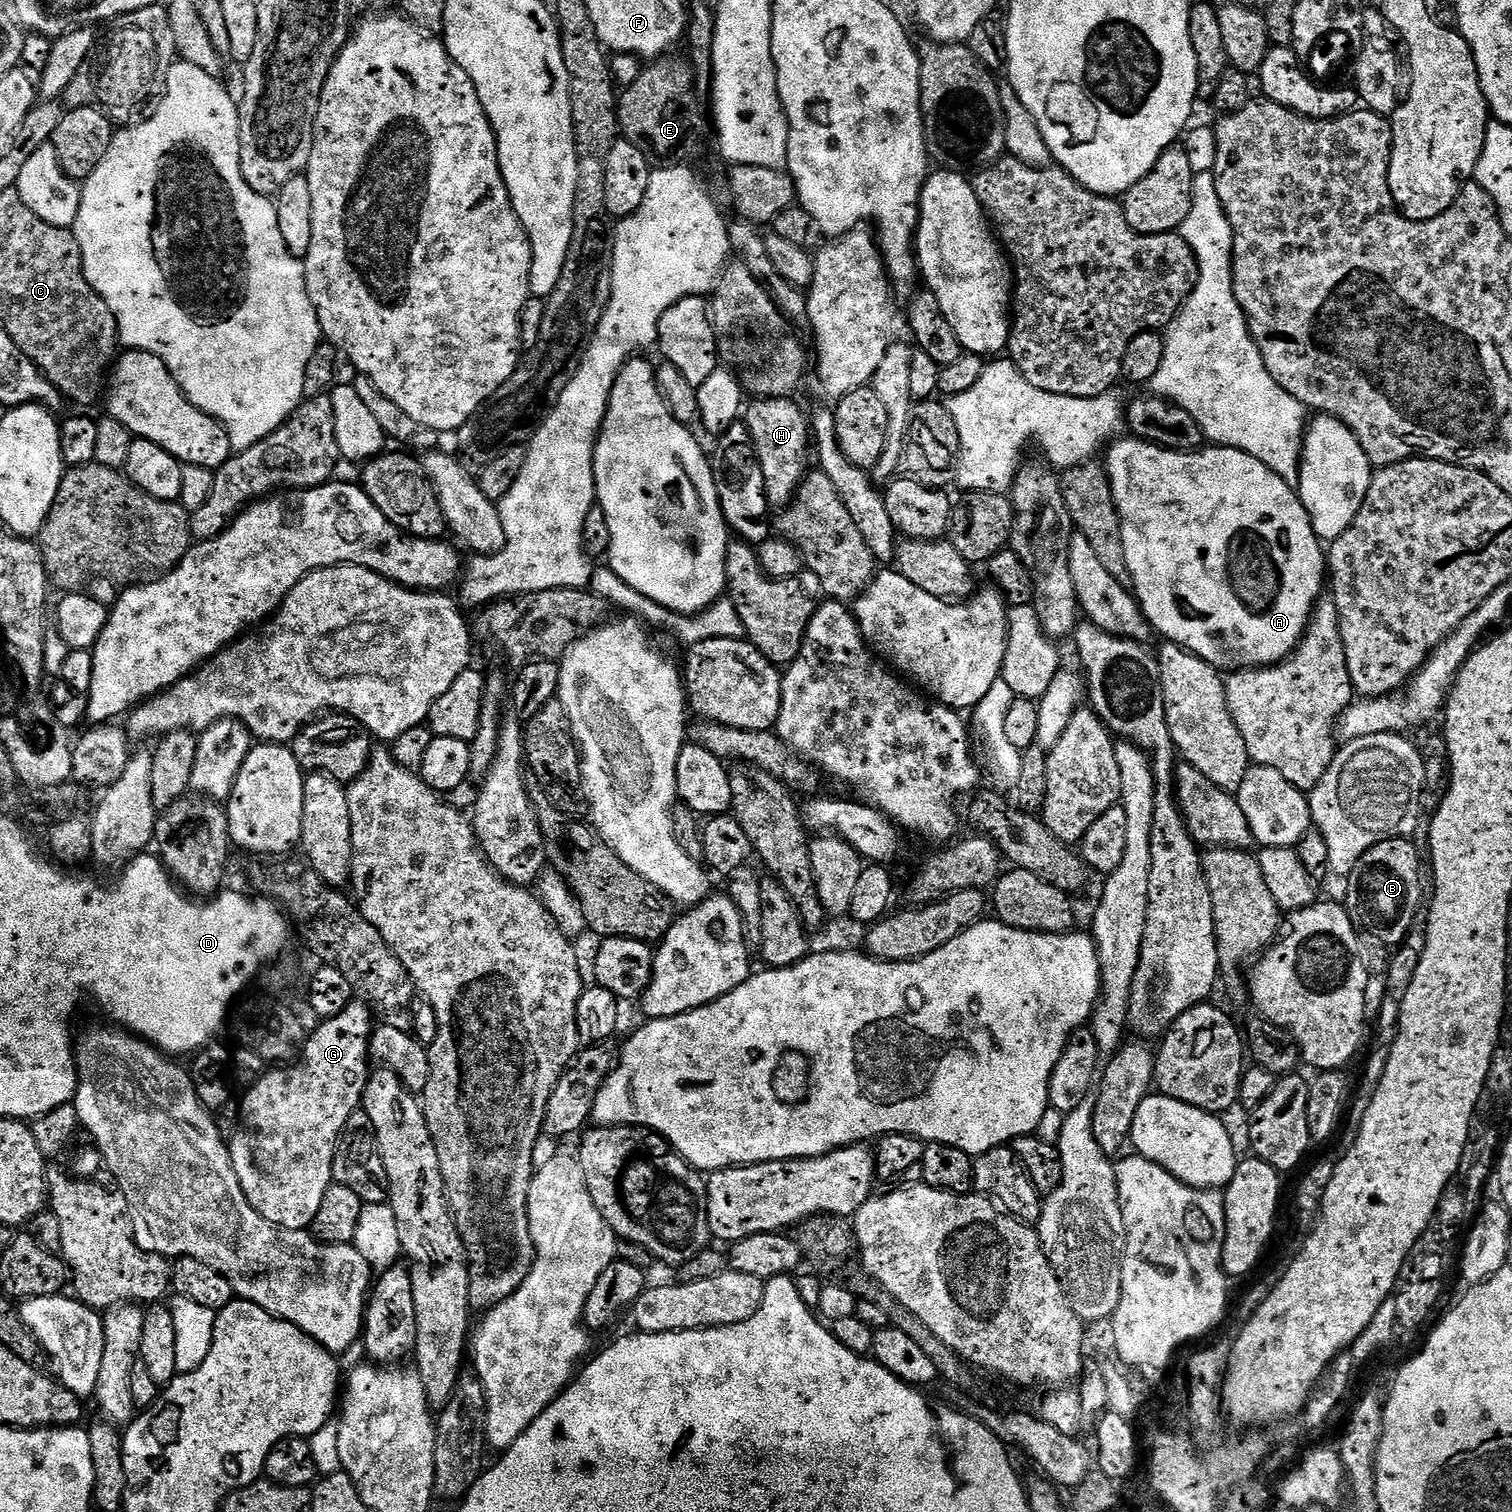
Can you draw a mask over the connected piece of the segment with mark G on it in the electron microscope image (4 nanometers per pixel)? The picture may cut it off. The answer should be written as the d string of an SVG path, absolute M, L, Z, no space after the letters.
M354 998L346 1006L346 1010L342 1010L342 1014L338 1014L329 1020L320 1020L317 1023L317 1028L313 1027L311 1029L309 1038L304 1044L304 1050L299 1059L289 1063L287 1066L269 1067L264 1075L245 1091L248 1093L242 1096L240 1100L240 1125L236 1133L230 1138L234 1174L238 1174L238 1182L242 1186L242 1194L246 1194L250 1206L254 1206L254 1210L258 1210L258 1214L262 1214L262 1218L266 1218L271 1224L277 1224L279 1228L289 1228L295 1232L311 1229L314 1222L314 1214L318 1214L319 1208L322 1207L322 1198L326 1198L326 1190L334 1183L332 1178L332 1163L334 1162L336 1146L340 1143L340 1136L344 1133L344 1127L350 1118L350 1114L354 1114L361 1107L364 1091L368 1085L370 1075L370 1067L368 1068L368 1064L370 1065L370 1045L374 1031L372 1016L374 1017L373 1009L363 999Z

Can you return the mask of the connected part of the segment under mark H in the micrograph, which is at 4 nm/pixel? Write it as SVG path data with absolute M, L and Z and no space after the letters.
M756 398L749 408L747 405L742 416L762 466L769 505L776 510L783 510L791 504L792 497L810 471L810 420L796 402L792 398Z

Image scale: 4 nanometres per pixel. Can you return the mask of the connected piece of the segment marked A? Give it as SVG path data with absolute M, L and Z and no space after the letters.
M1120 438L1115 441L1107 449L1106 469L1109 476L1110 486L1113 492L1113 502L1116 503L1116 509L1120 514L1122 542L1125 544L1126 550L1126 566L1130 570L1130 578L1132 583L1130 585L1131 591L1134 593L1136 599L1139 601L1141 608L1143 608L1144 616L1147 621L1153 624L1164 635L1163 639L1168 642L1175 642L1181 644L1187 652L1193 652L1198 658L1202 658L1208 664L1213 664L1215 668L1221 670L1243 670L1246 668L1266 668L1273 664L1281 663L1296 651L1300 646L1301 640L1304 638L1304 633L1308 630L1308 622L1312 618L1312 613L1321 599L1322 593L1326 588L1326 548L1325 545L1316 536L1316 531L1312 525L1312 517L1309 516L1304 503L1300 500L1297 489L1293 485L1288 484L1282 478L1278 478L1278 474L1274 474L1274 470L1270 470L1270 466L1262 466L1262 462L1258 462L1258 458L1254 458L1250 454L1246 454L1242 450L1234 450L1233 448L1218 448L1215 446L1205 446L1198 452L1175 452L1169 448L1161 448L1158 444L1151 444L1145 440L1137 440L1135 438Z

